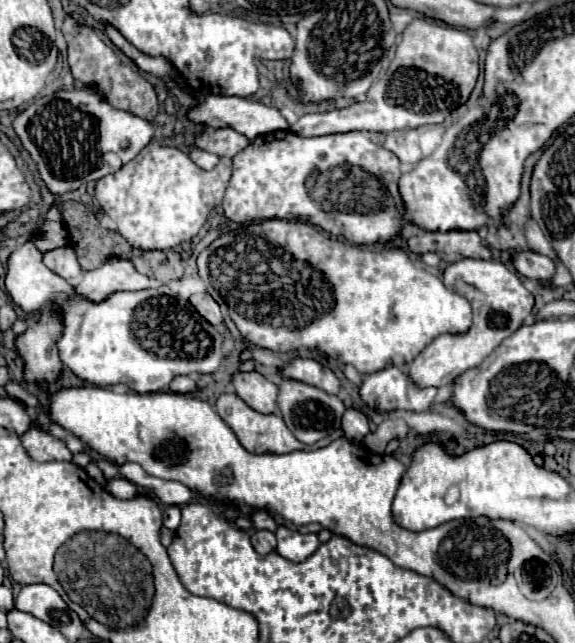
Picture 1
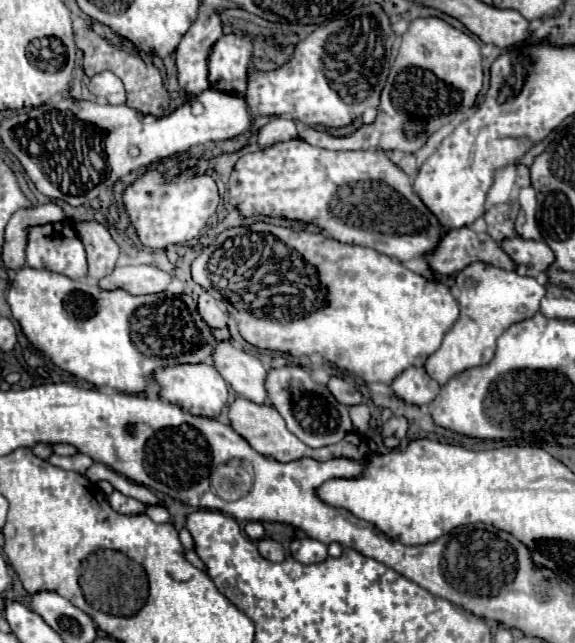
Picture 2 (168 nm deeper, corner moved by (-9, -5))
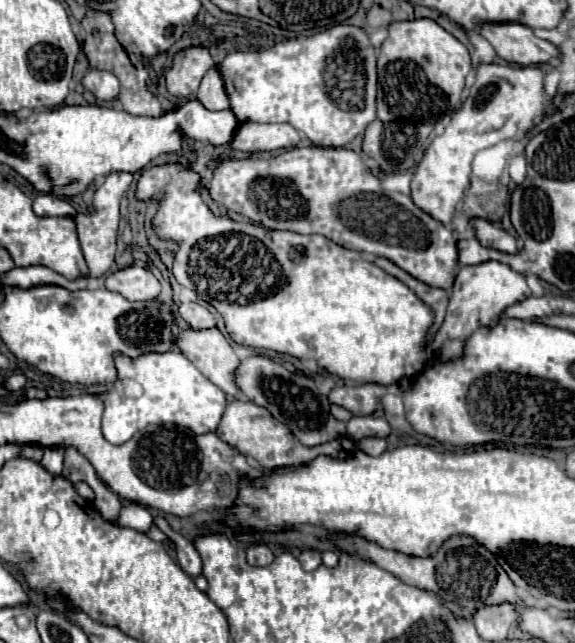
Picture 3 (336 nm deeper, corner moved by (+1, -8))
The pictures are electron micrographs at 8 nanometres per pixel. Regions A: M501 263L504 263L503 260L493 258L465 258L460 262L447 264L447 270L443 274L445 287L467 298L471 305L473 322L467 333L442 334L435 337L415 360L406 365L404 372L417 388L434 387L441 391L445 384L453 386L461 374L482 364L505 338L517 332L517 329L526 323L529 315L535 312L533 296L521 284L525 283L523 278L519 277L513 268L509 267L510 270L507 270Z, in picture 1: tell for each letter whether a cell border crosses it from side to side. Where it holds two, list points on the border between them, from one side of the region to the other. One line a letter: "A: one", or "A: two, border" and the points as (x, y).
A: one

